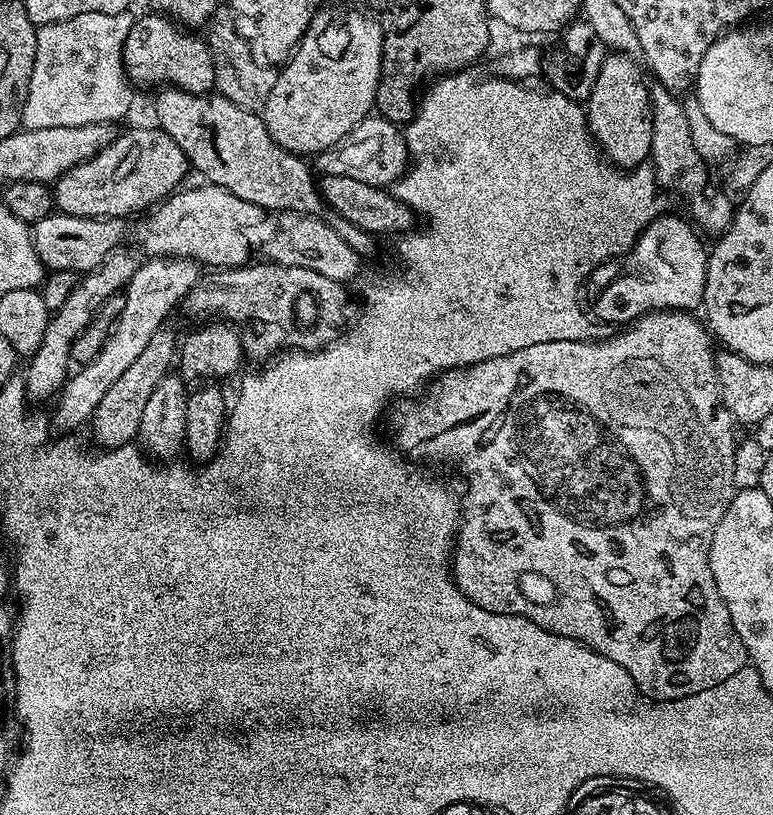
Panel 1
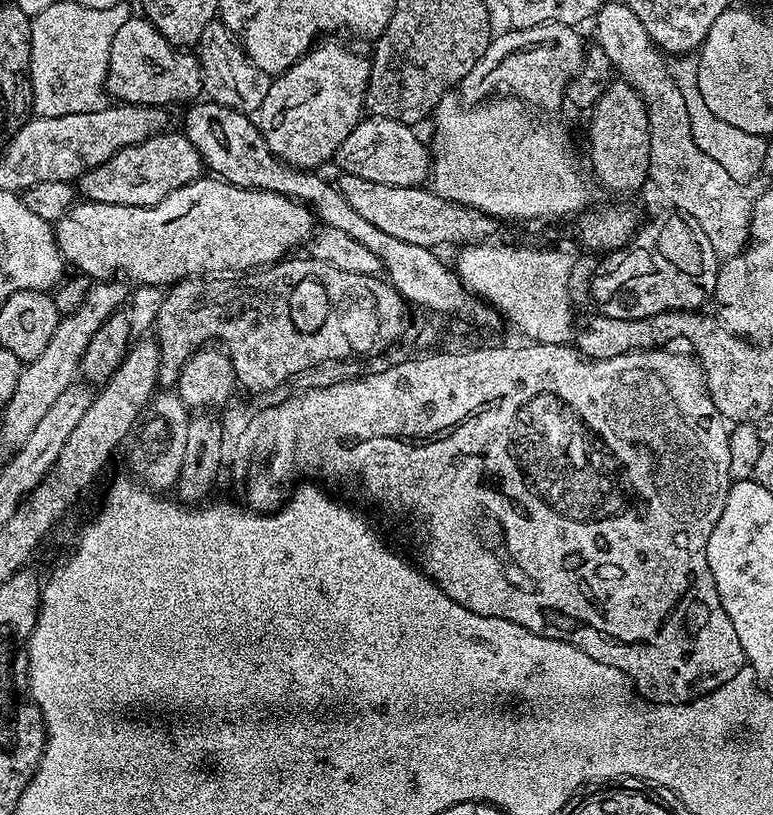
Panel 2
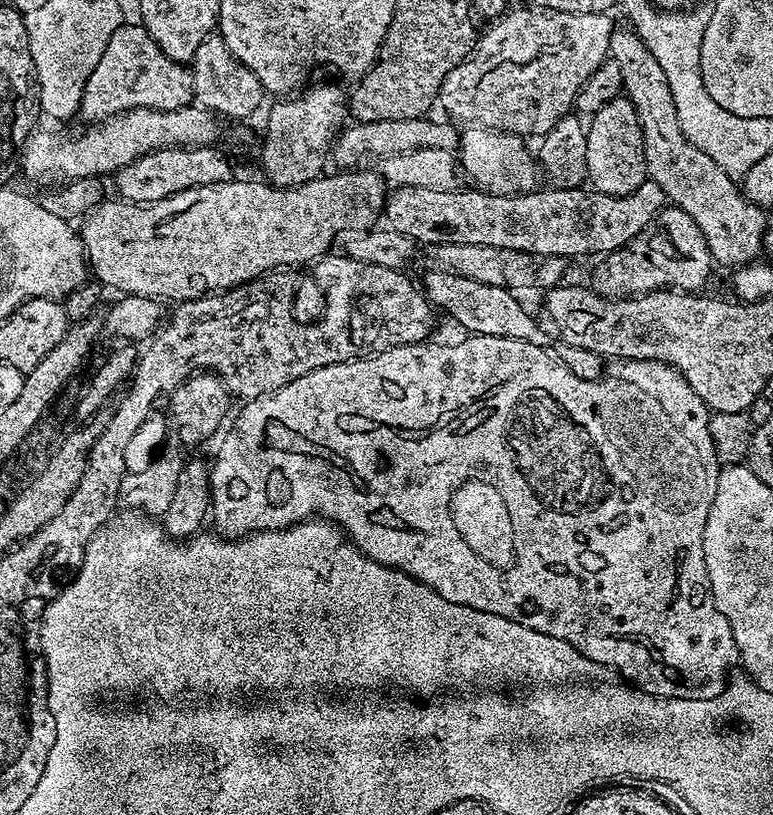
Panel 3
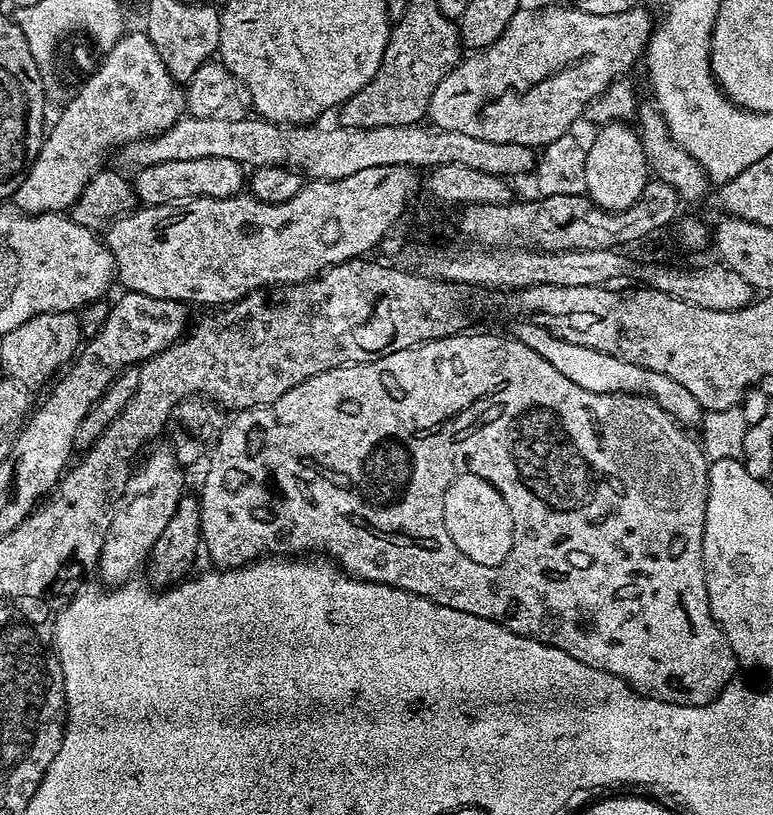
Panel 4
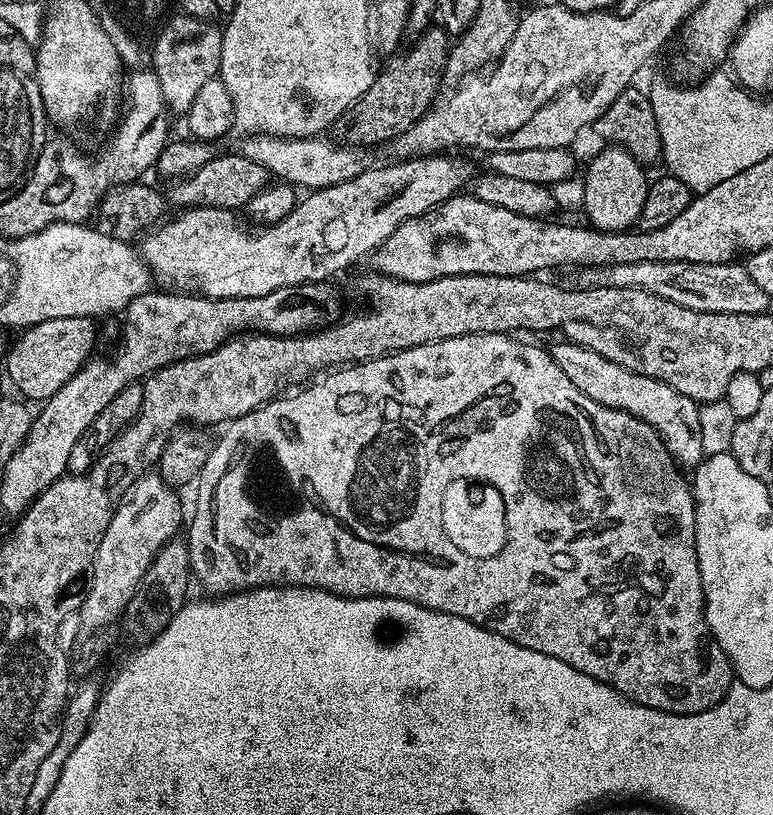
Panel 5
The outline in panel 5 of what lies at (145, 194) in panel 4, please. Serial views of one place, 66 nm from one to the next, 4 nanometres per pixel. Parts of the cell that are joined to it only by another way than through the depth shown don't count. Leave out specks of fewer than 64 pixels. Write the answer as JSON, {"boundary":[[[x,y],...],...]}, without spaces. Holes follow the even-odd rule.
{"boundary":[[[239,154],[233,156],[213,155],[200,168],[193,169],[188,175],[171,181],[166,188],[166,200],[169,205],[195,206],[197,208],[231,208],[240,210],[248,199],[269,181],[270,173],[258,162]]]}

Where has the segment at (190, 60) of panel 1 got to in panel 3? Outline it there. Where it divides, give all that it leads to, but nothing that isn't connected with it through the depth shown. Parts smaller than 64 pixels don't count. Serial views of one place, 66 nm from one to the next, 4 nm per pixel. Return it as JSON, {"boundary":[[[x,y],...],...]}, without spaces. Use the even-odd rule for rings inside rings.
{"boundary":[[[125,22],[106,42],[106,50],[102,58],[98,58],[98,66],[94,66],[94,74],[84,87],[82,102],[80,103],[79,115],[85,116],[88,122],[99,122],[109,120],[111,116],[120,116],[124,112],[133,112],[135,108],[149,108],[155,112],[169,112],[179,108],[187,108],[193,103],[192,74],[181,61],[172,60],[150,38],[150,34],[139,23]]]}

